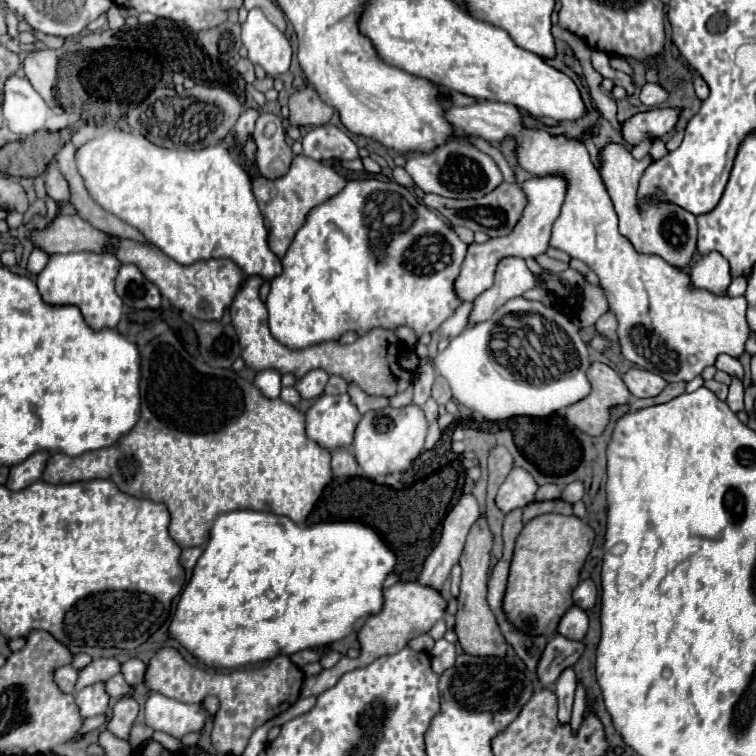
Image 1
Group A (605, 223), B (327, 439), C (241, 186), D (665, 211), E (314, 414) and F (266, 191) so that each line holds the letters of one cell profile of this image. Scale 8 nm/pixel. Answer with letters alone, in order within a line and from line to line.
A
B E
C
D
F

